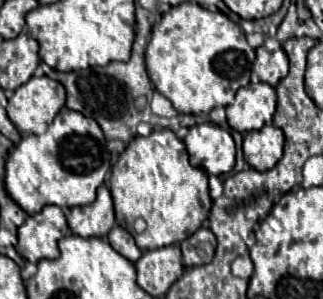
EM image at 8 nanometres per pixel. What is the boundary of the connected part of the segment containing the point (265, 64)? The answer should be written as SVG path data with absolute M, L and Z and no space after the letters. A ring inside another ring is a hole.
M257 48L257 60L253 64L253 72L259 76L261 82L269 86L277 86L281 78L285 78L289 70L287 54L279 48L275 52L269 52L265 48Z

